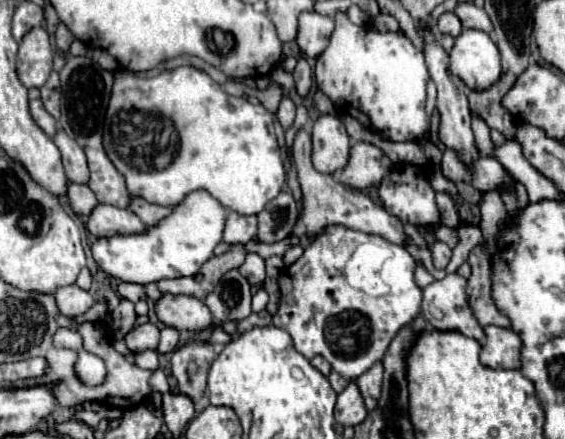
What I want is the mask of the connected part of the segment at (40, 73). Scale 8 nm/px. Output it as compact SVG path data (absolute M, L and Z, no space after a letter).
M35 27L19 43L17 75L27 89L43 87L51 69L53 69L53 49L49 35L43 27Z

